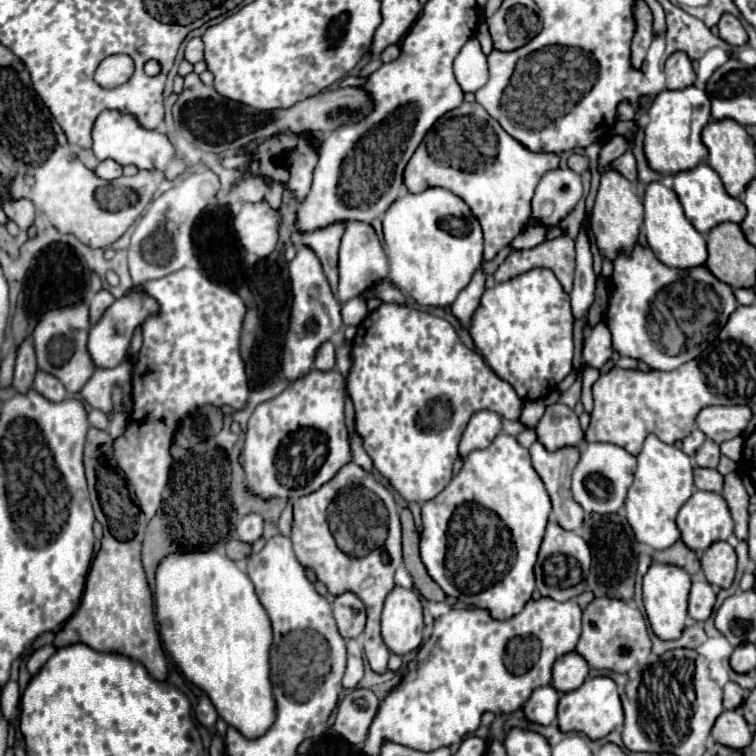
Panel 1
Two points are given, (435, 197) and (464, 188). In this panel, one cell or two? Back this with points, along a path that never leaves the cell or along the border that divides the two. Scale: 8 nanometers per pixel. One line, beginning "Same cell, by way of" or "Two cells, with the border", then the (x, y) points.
Two cells, with the border (405, 190), (419, 193), (427, 190), (427, 188), (446, 188), (463, 199), (463, 202), (469, 206), (471, 212), (477, 217), (480, 225)

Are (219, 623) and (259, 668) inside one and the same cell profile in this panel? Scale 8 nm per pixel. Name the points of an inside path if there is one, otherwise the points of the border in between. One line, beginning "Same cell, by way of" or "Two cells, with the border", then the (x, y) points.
Same cell, by way of (234, 647)

